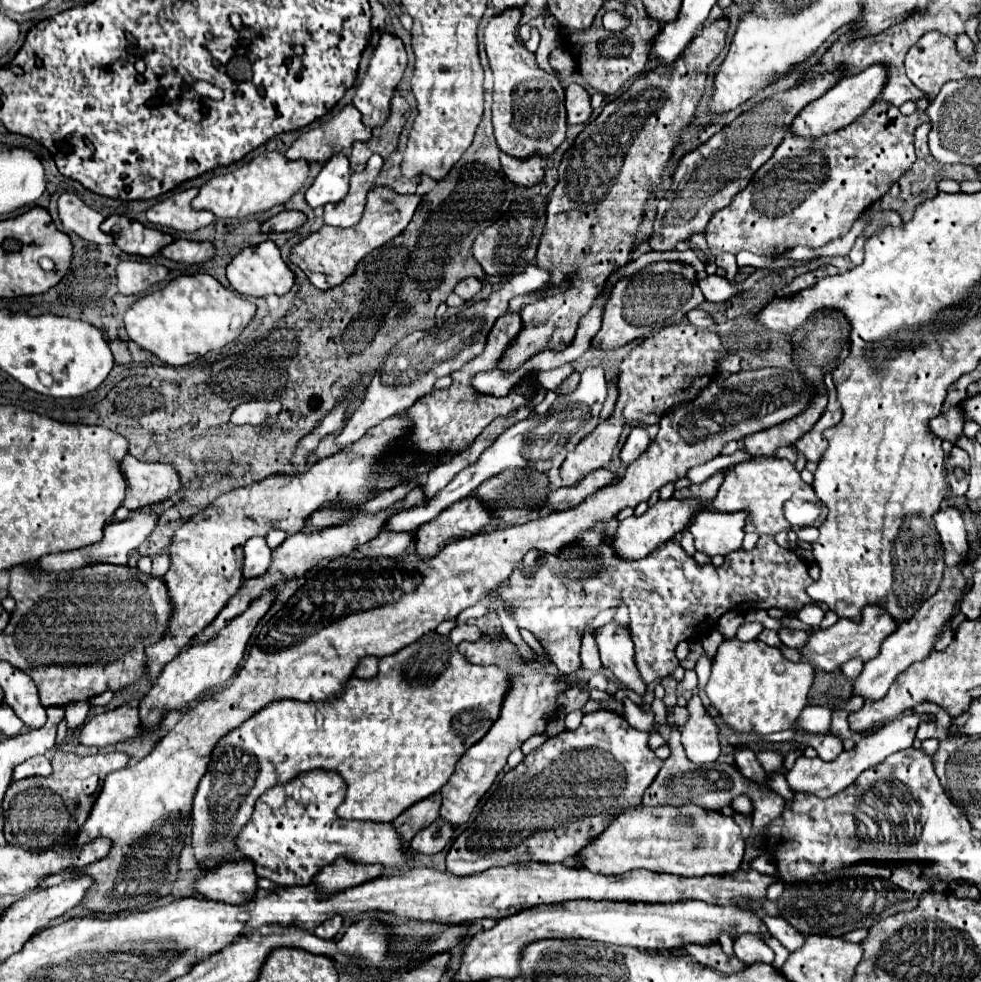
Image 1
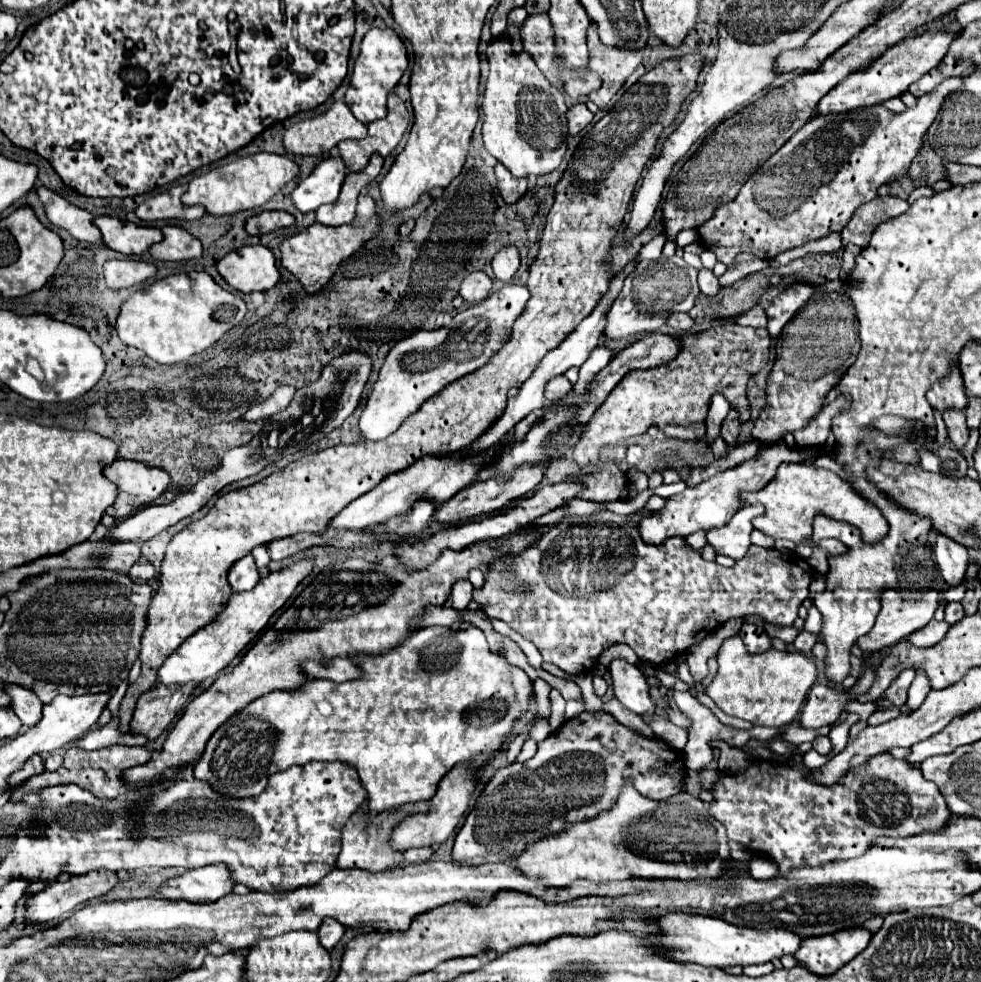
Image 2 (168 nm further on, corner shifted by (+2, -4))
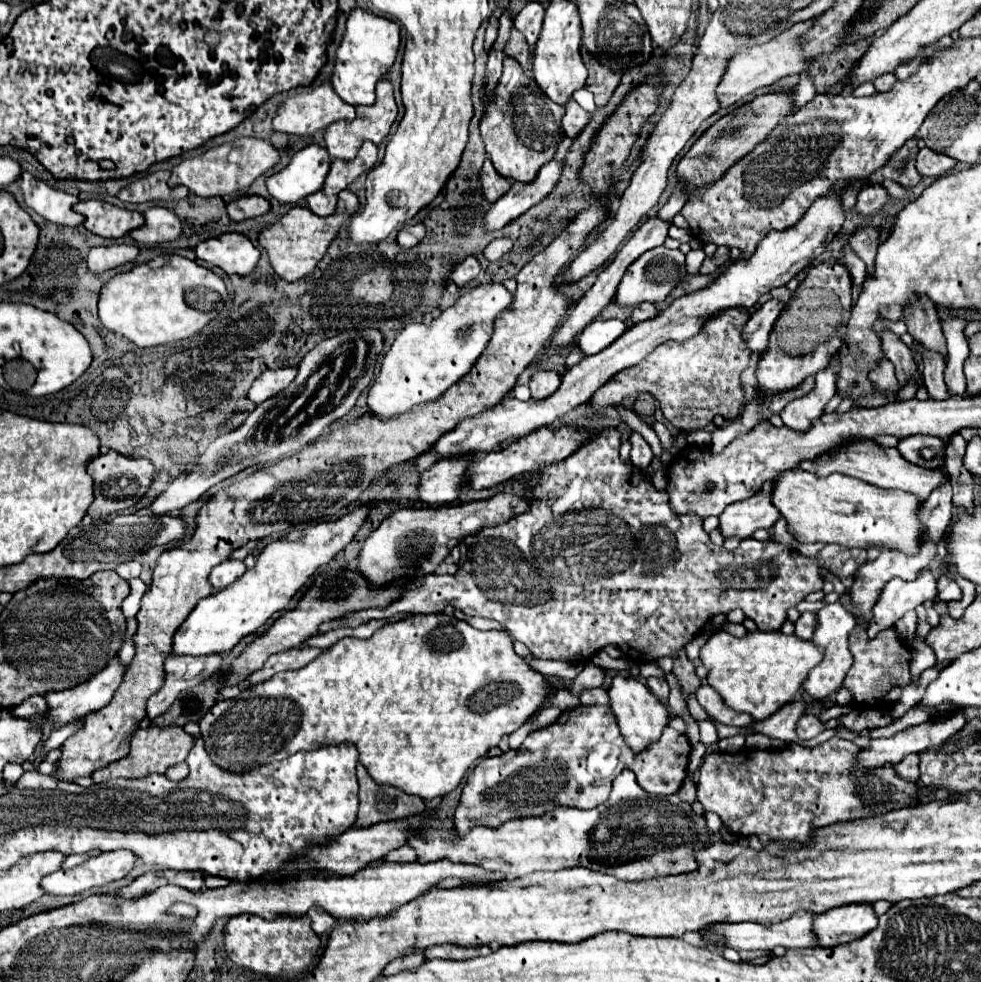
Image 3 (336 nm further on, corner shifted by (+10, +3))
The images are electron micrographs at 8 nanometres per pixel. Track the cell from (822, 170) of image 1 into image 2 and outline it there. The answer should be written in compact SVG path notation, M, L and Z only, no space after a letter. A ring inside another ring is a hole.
M945 79L931 93L917 97L917 105L905 109L903 113L893 113L883 105L873 105L847 113L811 117L775 155L771 155L747 179L733 201L719 205L713 217L697 229L701 243L717 255L717 261L731 265L739 253L753 253L759 259L769 261L787 249L803 245L805 241L821 239L833 231L841 231L859 205L869 203L877 197L877 187L893 181L897 175L907 173L913 157L923 147L925 133L935 121L945 97L961 89L963 79Z

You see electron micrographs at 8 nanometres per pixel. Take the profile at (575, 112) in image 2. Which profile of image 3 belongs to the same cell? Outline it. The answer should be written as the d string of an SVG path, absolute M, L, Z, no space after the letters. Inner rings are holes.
M573 98L571 102L567 102L565 106L565 116L563 116L563 130L565 130L565 136L567 138L575 138L583 126L589 122L591 114L587 110L583 110Z

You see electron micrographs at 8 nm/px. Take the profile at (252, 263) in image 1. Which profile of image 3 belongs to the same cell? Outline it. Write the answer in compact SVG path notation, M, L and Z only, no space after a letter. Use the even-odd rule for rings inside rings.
M235 232L201 242L195 248L195 254L199 260L219 266L227 276L251 274L261 258L261 252L251 244L251 240Z

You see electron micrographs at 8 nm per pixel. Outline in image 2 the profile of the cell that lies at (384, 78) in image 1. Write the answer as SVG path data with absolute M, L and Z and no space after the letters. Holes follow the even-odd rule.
M369 29L361 43L361 53L355 61L345 103L361 123L371 123L387 115L387 95L407 69L407 49L403 39L393 29Z

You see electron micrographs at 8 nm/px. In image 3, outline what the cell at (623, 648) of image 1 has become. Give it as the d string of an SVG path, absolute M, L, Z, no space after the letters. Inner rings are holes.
M617 674L611 680L609 698L611 698L611 708L613 708L615 716L617 716L617 724L619 724L621 732L623 732L627 744L635 752L647 748L649 742L653 742L653 740L657 740L661 736L663 728L667 726L669 712L667 712L667 708L663 708L663 704L651 694L651 690L643 682Z

